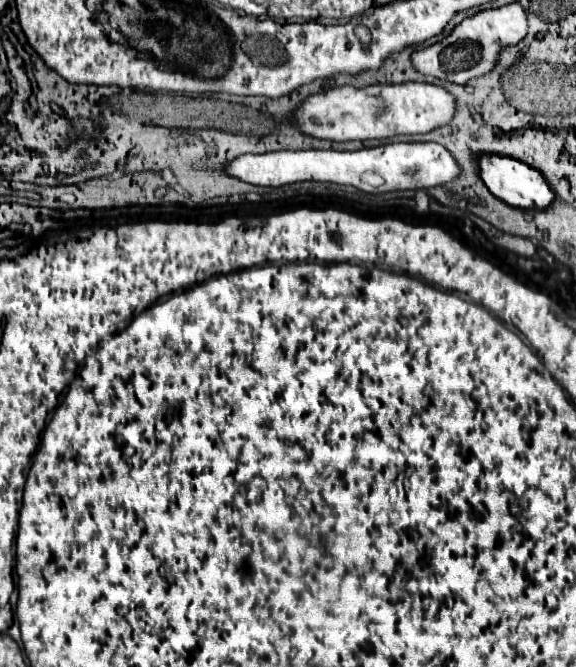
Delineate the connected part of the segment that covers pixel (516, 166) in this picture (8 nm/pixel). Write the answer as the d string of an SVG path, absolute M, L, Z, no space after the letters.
M481 154L477 158L477 168L479 168L479 176L483 184L489 186L489 192L493 192L499 200L503 200L509 206L523 208L523 210L529 210L529 208L543 210L555 200L555 194L549 190L549 184L545 182L545 178L541 178L537 170L531 170L529 166L525 166L523 162L517 162L515 158L505 158L497 154Z

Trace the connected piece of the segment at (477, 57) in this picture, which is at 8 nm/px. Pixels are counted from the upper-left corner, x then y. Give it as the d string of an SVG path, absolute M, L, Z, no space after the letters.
M519 4L481 10L475 16L469 16L461 24L457 24L453 32L441 42L413 52L411 62L417 72L455 84L467 84L471 78L487 74L497 62L499 50L507 44L517 44L519 40L523 40L525 34L527 34L525 10Z

